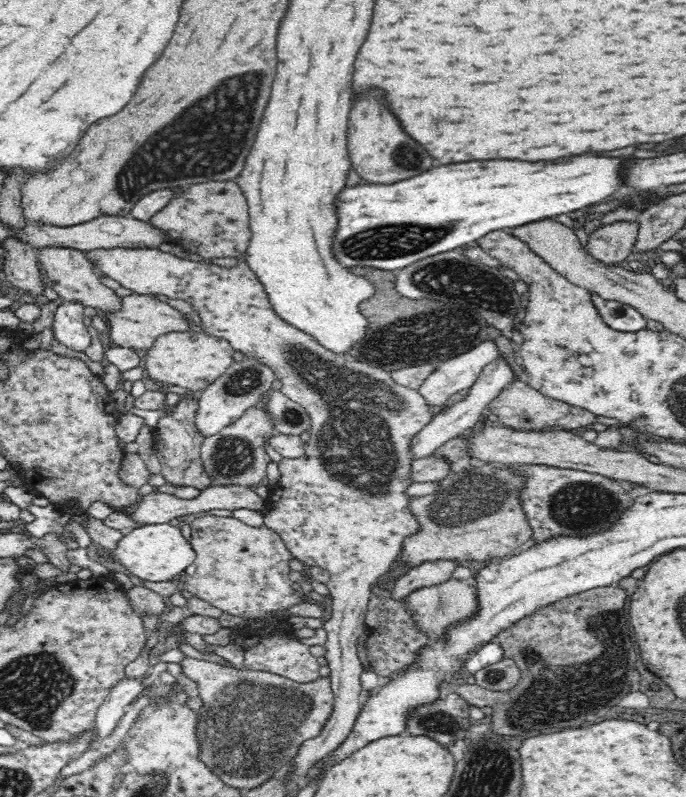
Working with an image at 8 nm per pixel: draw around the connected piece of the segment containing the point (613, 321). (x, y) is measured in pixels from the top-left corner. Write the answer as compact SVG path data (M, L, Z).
M596 293L591 294L591 301L608 327L619 332L638 332L647 329L647 320L634 308L604 299Z

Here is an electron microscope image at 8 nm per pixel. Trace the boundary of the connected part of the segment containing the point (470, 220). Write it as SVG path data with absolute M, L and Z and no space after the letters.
M582 154L576 158L564 158L564 160L556 160L556 162L520 162L520 160L476 160L476 162L460 162L460 164L448 164L448 166L440 166L440 168L432 168L426 170L424 174L420 174L418 178L408 178L404 182L396 182L396 184L364 184L352 187L344 187L336 198L336 217L338 217L338 228L336 228L336 239L332 241L332 250L336 261L344 265L348 269L357 268L358 266L379 269L384 271L396 272L398 269L405 268L422 258L428 256L436 256L442 252L455 251L459 247L470 245L484 236L498 230L515 229L518 226L526 226L530 222L540 222L546 218L568 214L575 212L588 206L588 204L596 204L604 198L608 198L610 194L614 194L614 190L618 190L620 186L620 164L624 160L618 158L602 158L602 156L594 156L594 154Z

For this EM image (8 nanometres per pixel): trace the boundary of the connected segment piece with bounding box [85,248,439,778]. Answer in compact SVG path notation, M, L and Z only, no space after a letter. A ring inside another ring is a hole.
M112 248L112 249L98 249L85 252L85 258L97 266L105 276L110 276L113 280L116 280L121 287L127 288L132 292L139 295L156 295L164 294L168 298L178 298L178 300L185 300L198 312L198 318L203 322L202 333L211 335L217 338L225 339L230 343L230 346L236 351L239 350L245 357L255 358L258 362L264 363L266 366L270 366L275 371L275 375L278 381L278 388L282 394L285 394L290 400L297 402L300 406L306 409L306 412L310 415L311 423L308 428L310 438L306 441L305 454L300 458L282 459L279 462L280 479L276 484L272 484L272 493L268 498L266 508L263 512L264 524L266 527L275 530L284 541L290 554L296 560L303 562L304 566L314 567L318 566L329 572L329 581L326 583L329 588L329 596L332 597L332 615L330 619L323 624L324 630L327 632L327 641L325 642L327 665L330 668L329 680L331 681L331 689L334 693L334 706L330 715L330 718L326 721L323 731L320 732L320 736L316 738L308 739L302 742L296 754L293 756L293 766L295 766L294 774L298 776L304 776L308 778L308 774L315 764L322 759L328 757L334 749L337 749L352 733L352 727L355 725L356 719L359 717L360 711L363 707L363 699L360 696L363 686L361 684L361 675L364 672L363 663L359 659L359 649L357 640L365 632L365 616L368 610L369 598L371 597L371 588L378 582L378 580L388 572L392 566L394 566L397 558L401 555L403 538L411 536L419 529L418 521L414 518L414 515L409 510L409 502L411 497L404 495L404 491L412 484L410 482L412 475L412 461L416 458L411 456L411 440L426 426L432 417L436 414L438 409L428 406L425 398L418 390L408 388L406 386L400 386L397 382L392 380L391 374L382 370L378 366L372 366L371 364L356 361L352 356L348 354L336 354L324 346L320 345L310 334L306 334L296 328L292 327L288 322L285 322L278 316L278 313L272 308L272 304L268 300L268 293L264 292L264 285L260 282L260 279L256 276L249 265L243 260L239 261L239 264L232 266L232 268L222 268L222 266L216 266L211 261L202 261L194 257L189 257L186 260L174 256L174 254L167 254L166 252L160 252L157 248Z

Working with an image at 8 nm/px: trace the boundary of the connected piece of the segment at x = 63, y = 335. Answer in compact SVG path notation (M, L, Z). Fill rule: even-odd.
M63 301L55 311L54 338L72 350L84 352L90 346L90 334L84 325L84 305L76 301Z

